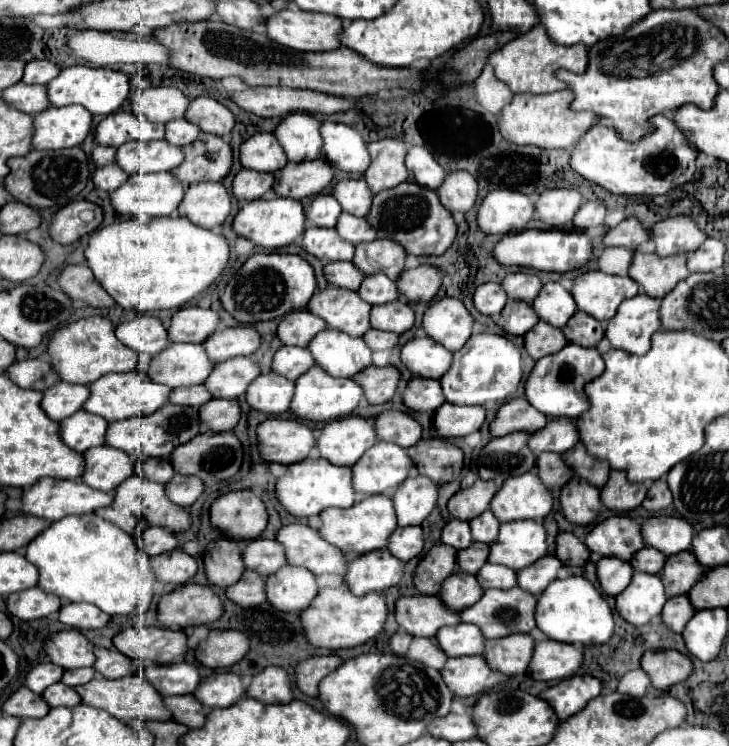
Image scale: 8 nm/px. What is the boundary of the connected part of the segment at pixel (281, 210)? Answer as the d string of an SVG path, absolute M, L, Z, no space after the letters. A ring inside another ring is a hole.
M275 196L275 198L261 198L261 200L253 200L253 202L247 202L235 222L233 222L233 230L255 242L257 246L263 246L263 248L269 248L269 250L275 250L275 248L283 248L283 246L289 246L293 242L297 242L303 232L305 232L305 210L303 210L303 204L299 200L293 200L293 198L281 198L281 196Z

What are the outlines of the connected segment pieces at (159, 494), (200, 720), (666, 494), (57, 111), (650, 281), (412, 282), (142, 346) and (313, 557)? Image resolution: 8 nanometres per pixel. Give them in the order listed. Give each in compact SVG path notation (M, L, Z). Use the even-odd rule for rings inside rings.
M147 478L143 480L129 480L123 482L123 486L119 486L119 490L115 490L115 502L111 504L115 510L119 510L123 516L137 516L139 522L147 520L149 526L165 526L173 532L185 532L191 528L191 514L187 508L173 504L167 494L165 494L165 486L151 482Z
M167 696L165 706L173 712L173 720L183 722L187 728L199 728L207 720L205 706L193 696Z
M659 478L659 482L651 484L647 498L643 500L643 508L649 510L649 512L659 512L659 510L665 510L671 504L673 504L673 494L671 494L665 478Z
M73 104L67 108L49 106L43 114L35 114L33 148L59 150L83 144L93 126L93 116L87 108Z
M637 250L629 268L629 276L635 278L635 282L639 282L639 286L653 298L665 298L667 292L671 292L675 284L685 280L689 274L687 254L661 258L657 254L645 254Z
M421 264L413 270L403 272L403 278L399 280L399 290L403 290L403 294L411 302L429 302L441 290L443 278L445 270L431 264Z
M139 314L137 318L119 324L115 328L115 334L125 346L133 348L135 352L145 352L149 356L163 352L171 344L163 322L145 314Z
M289 524L277 532L277 540L287 550L287 562L293 566L303 566L315 576L321 574L347 574L345 554L331 546L317 530L309 524Z

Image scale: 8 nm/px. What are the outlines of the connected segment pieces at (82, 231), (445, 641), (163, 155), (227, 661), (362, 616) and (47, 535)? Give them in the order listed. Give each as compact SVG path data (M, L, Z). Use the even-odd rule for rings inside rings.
M71 202L55 212L49 236L59 244L73 244L81 236L91 234L103 222L103 210L91 202Z
M461 622L459 626L443 626L443 630L437 634L437 642L451 658L485 654L485 636L475 624Z
M167 140L155 142L127 142L117 148L115 164L119 164L127 174L145 172L169 172L185 160L179 146L171 146Z
M211 630L203 640L195 658L207 668L229 668L249 652L249 638L239 630Z
M341 584L337 588L323 588L315 596L315 602L311 602L311 606L301 612L301 624L305 628L309 644L317 648L339 650L339 648L355 648L375 638L383 630L387 614L389 614L387 602L379 592L355 596L347 584Z
M83 514L83 516L67 516L59 522L53 522L39 538L35 538L25 552L27 560L31 560L39 568L39 588L45 592L57 594L61 600L69 602L89 602L99 606L103 612L115 614L145 614L153 602L153 586L157 576L149 564L149 556L143 546L137 544L133 534L127 534L117 524L97 516L97 514Z

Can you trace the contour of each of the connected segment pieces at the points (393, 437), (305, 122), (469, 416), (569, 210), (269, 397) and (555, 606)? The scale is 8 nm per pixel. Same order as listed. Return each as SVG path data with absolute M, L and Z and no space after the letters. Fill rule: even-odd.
M387 410L379 414L375 430L379 434L379 440L393 442L401 448L415 446L423 434L421 424L415 418L411 418L407 412L399 410Z
M295 112L287 116L277 128L275 136L279 138L283 150L287 150L287 158L291 162L317 160L323 152L323 138L319 134L321 122L305 112Z
M445 402L435 412L435 430L441 438L461 438L479 430L485 422L483 406L457 406Z
M575 188L545 190L535 202L535 216L549 226L569 226L583 202L583 194Z
M269 372L261 374L249 388L247 388L247 402L251 408L261 410L265 414L283 414L289 410L291 400L295 394L295 382Z
M581 576L555 580L551 586L547 586L547 590L539 596L535 620L537 620L537 628L549 640L557 640L557 642L605 644L611 640L615 632L611 606L603 598L603 594L587 578L581 578Z

